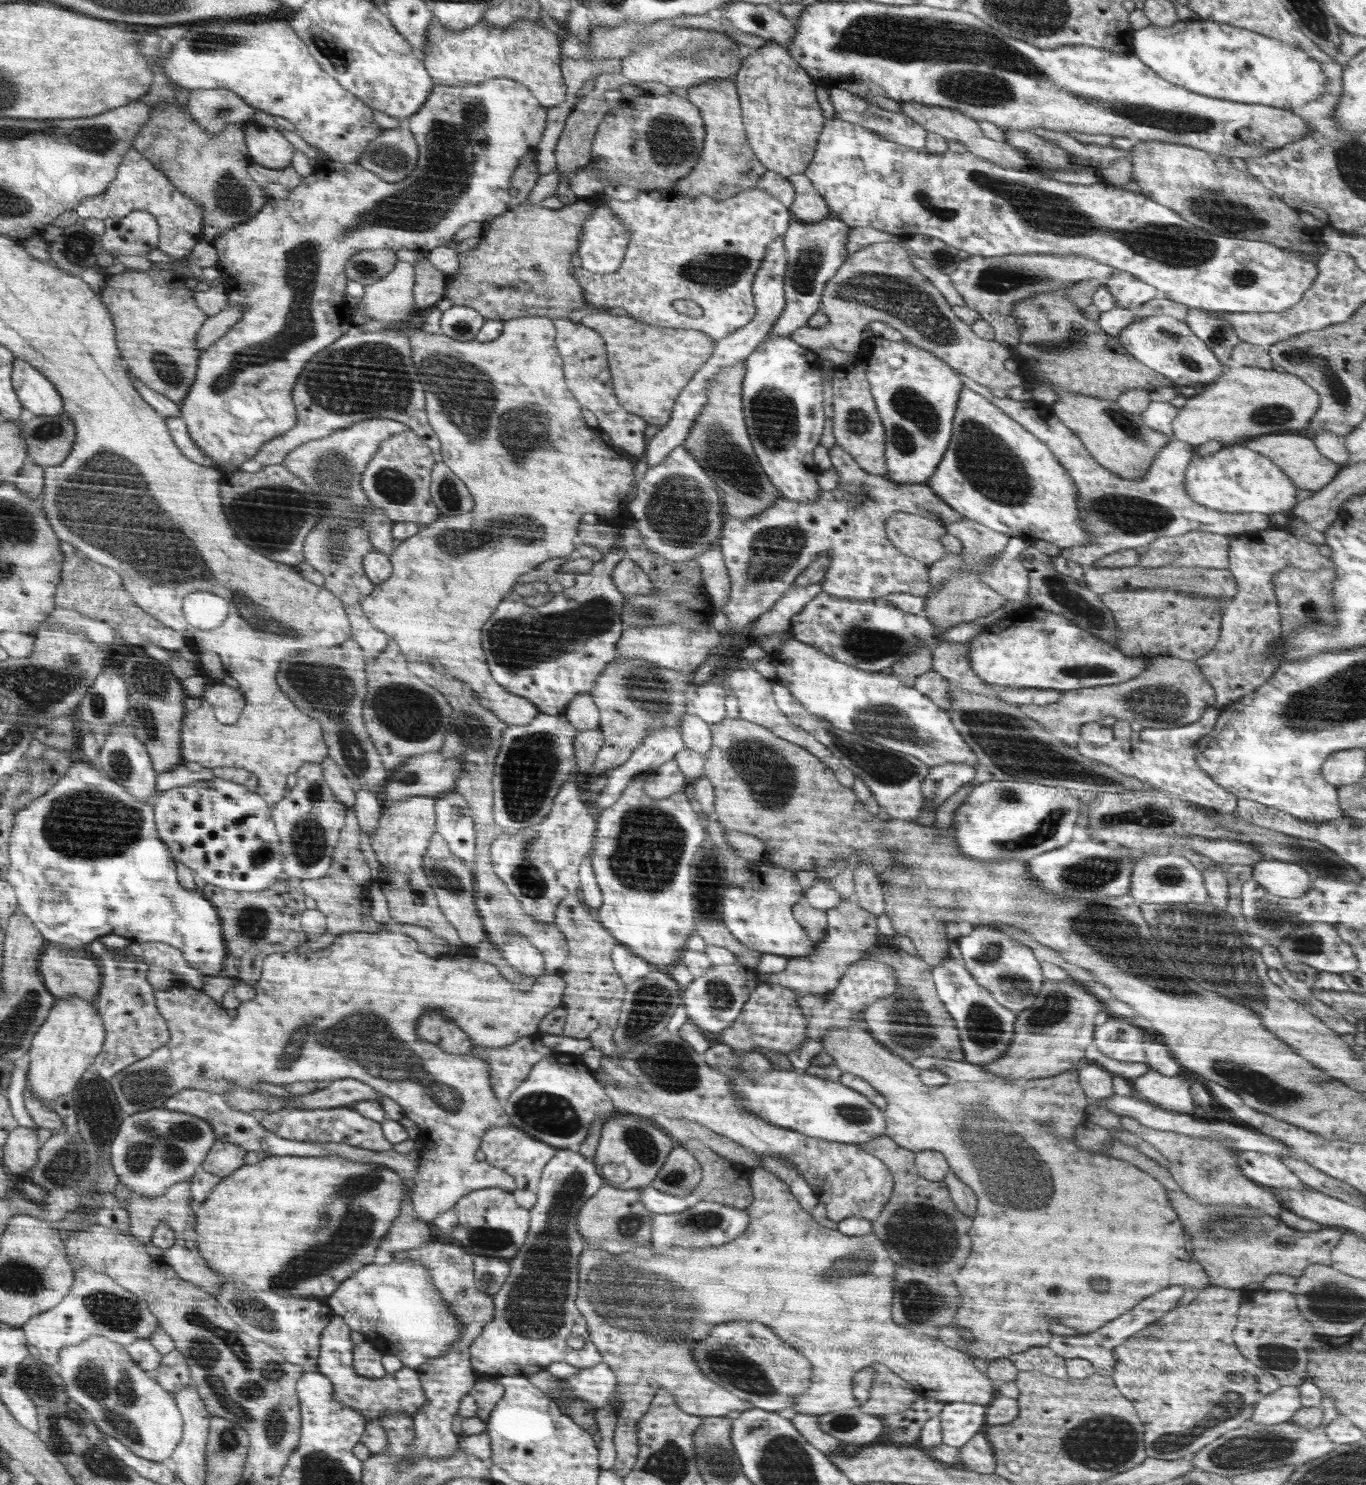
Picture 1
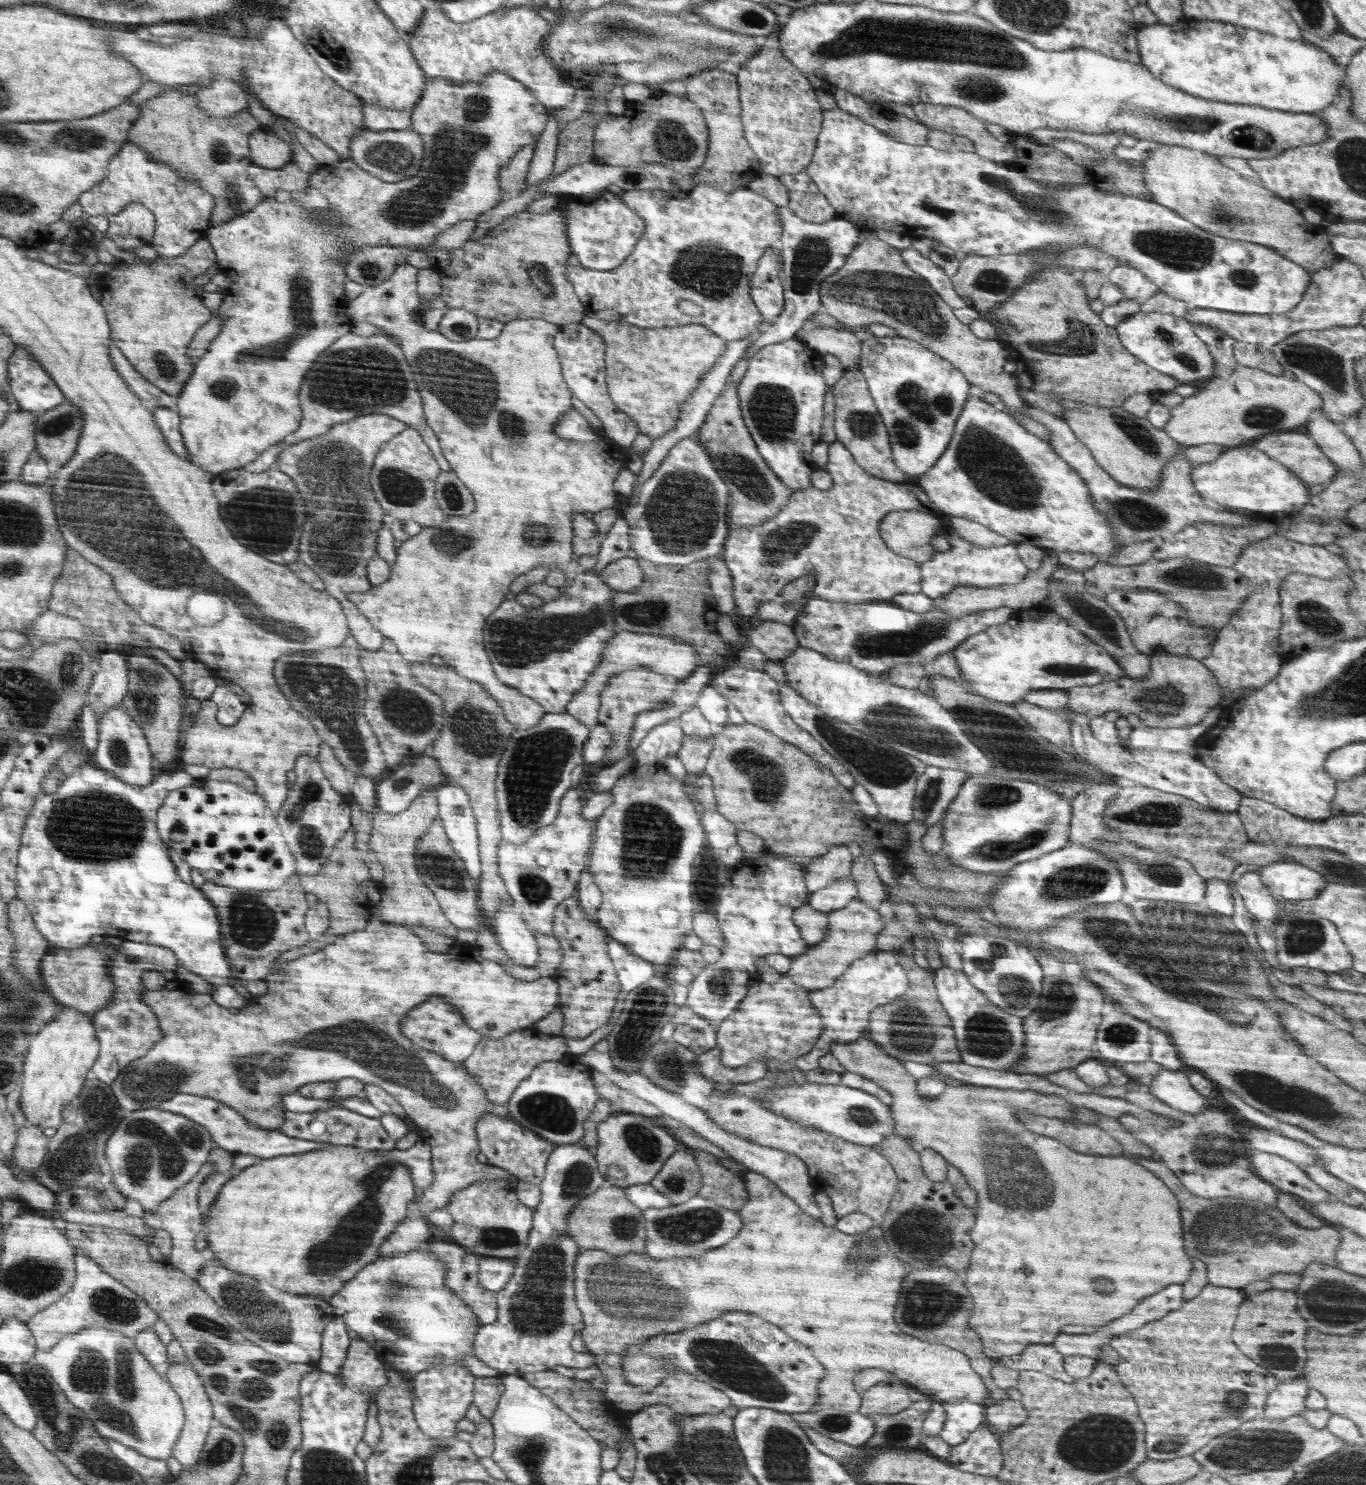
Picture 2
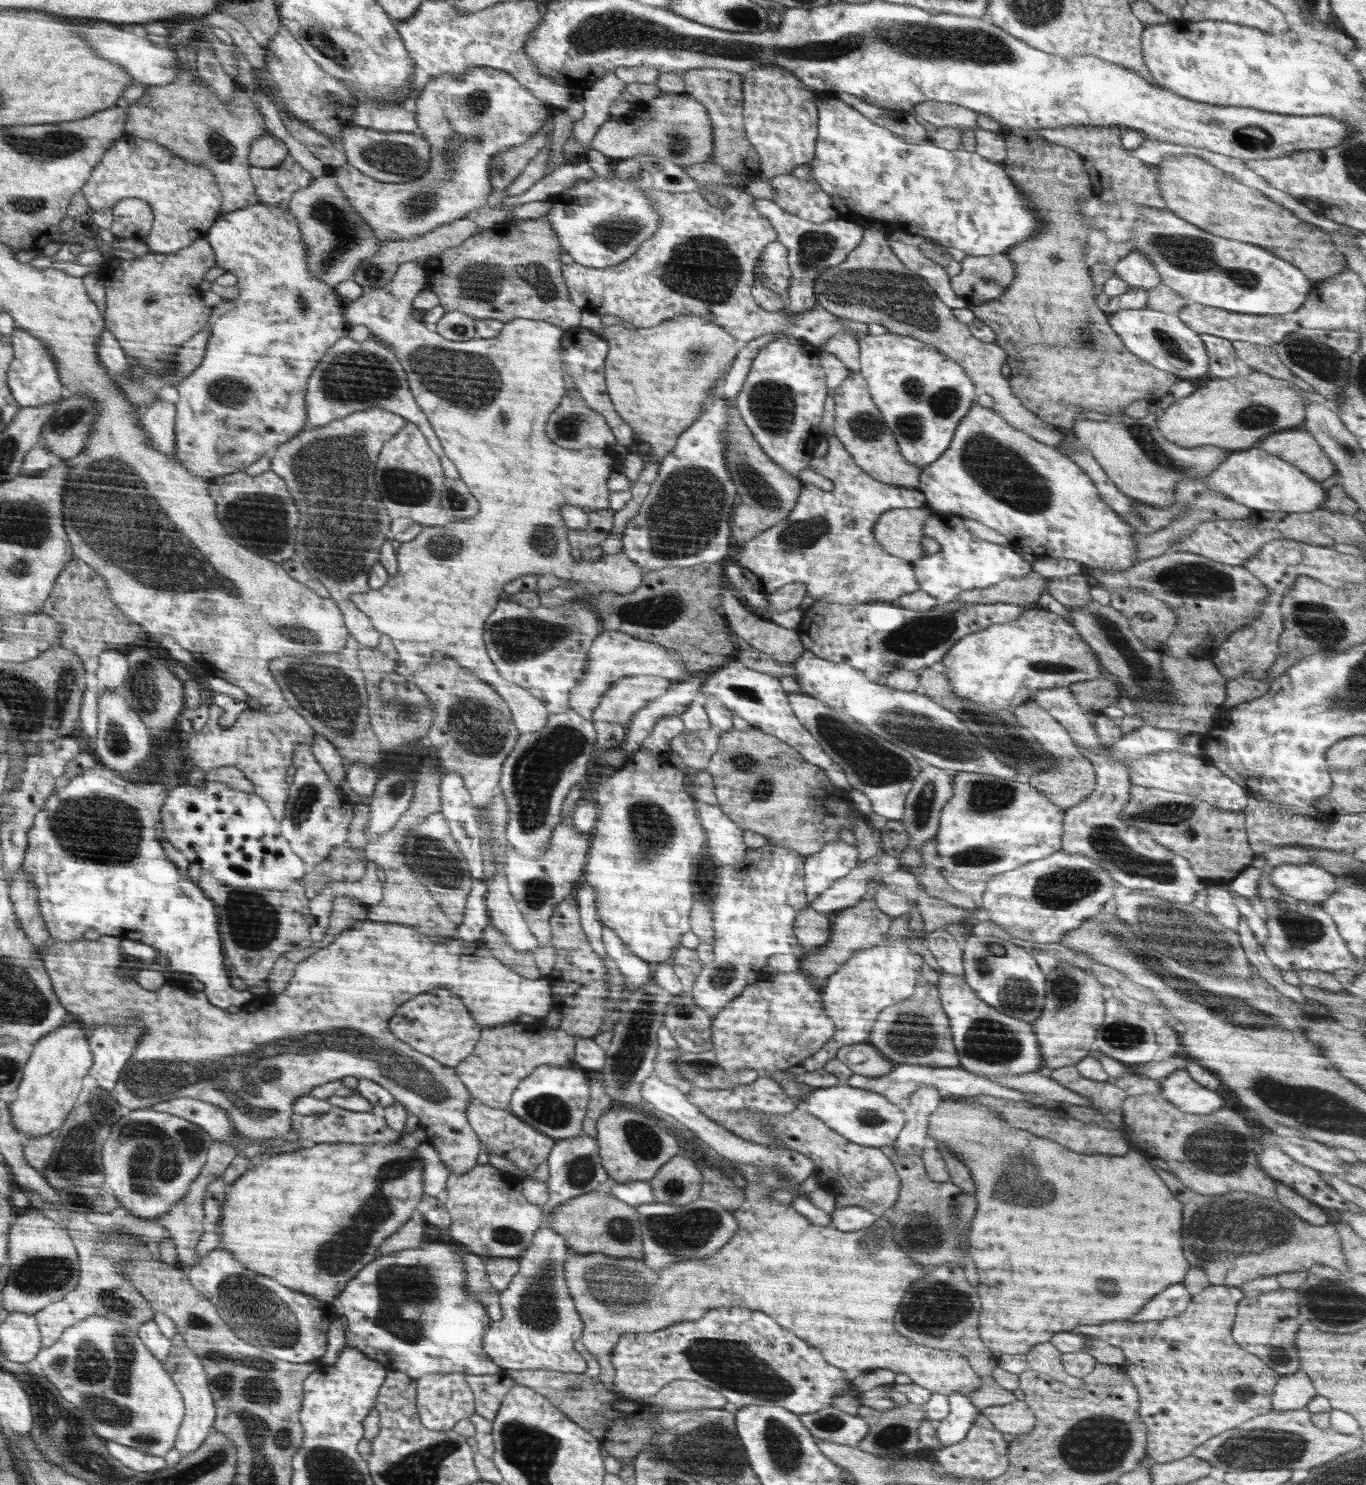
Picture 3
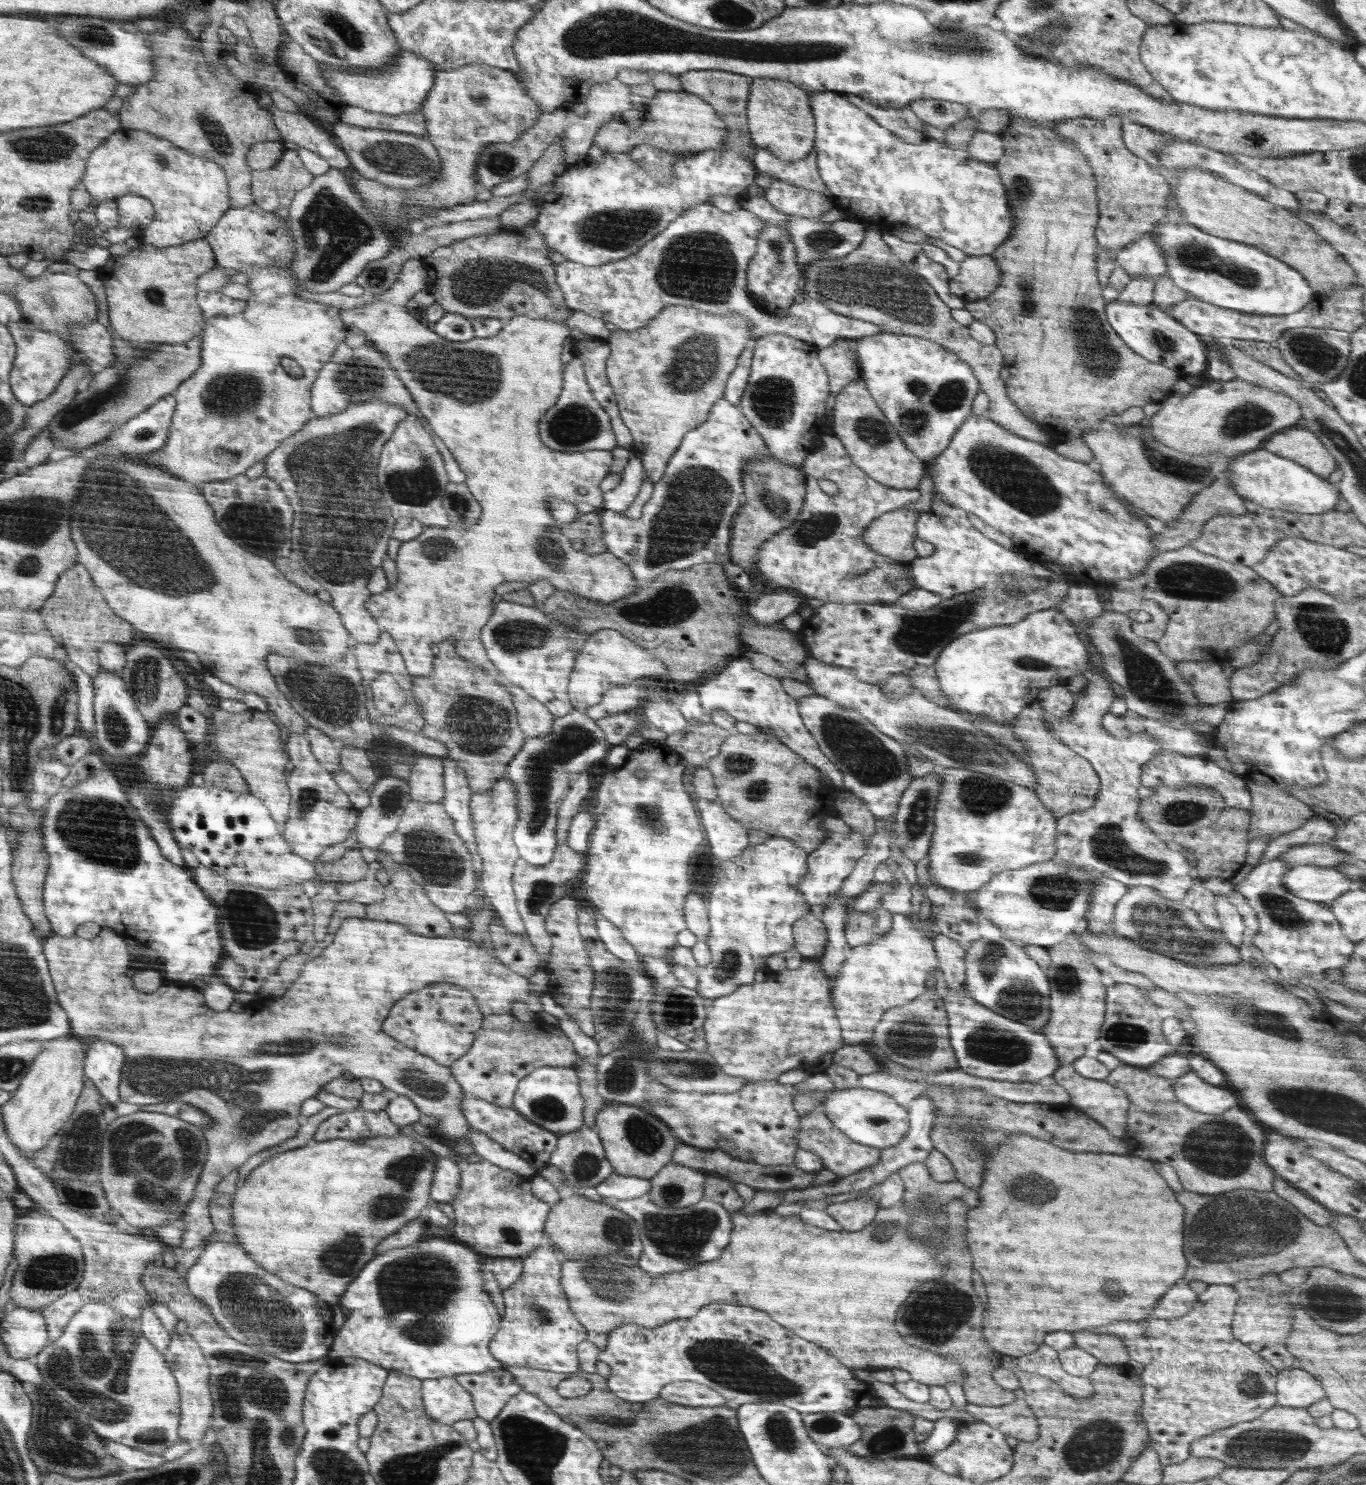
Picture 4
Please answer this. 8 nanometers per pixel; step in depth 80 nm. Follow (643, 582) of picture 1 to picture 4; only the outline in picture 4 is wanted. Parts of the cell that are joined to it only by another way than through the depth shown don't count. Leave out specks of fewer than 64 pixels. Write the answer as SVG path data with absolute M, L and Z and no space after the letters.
M408 259L401 268L397 282L384 294L378 294L378 301L364 307L342 309L341 319L346 326L363 330L374 348L390 356L390 362L394 360L398 377L409 390L411 398L418 402L420 413L458 461L460 470L466 476L464 483L481 506L481 517L474 526L450 524L446 527L426 527L414 541L403 543L397 557L398 584L393 584L380 594L373 594L365 607L378 616L376 619L381 632L393 636L398 652L401 652L413 677L429 675L432 672L432 644L454 636L457 651L467 661L486 669L513 696L526 738L545 736L551 732L555 716L526 690L505 680L489 659L480 630L493 614L496 605L492 599L497 589L512 581L535 583L547 580L557 590L576 592L600 604L610 604L626 597L626 594L630 594L630 586L635 592L636 575L630 565L608 552L594 556L578 553L567 536L561 533L560 523L553 518L548 505L552 497L571 503L587 502L594 507L600 504L603 498L598 484L604 476L611 474L612 452L588 450L560 453L546 446L541 434L538 436L538 420L546 414L546 410L557 404L563 390L560 352L562 342L568 336L568 327L563 322L516 315L496 336L454 342L435 335L432 327L425 324L419 314L406 310L408 300L426 288L427 274L423 264L419 259Z

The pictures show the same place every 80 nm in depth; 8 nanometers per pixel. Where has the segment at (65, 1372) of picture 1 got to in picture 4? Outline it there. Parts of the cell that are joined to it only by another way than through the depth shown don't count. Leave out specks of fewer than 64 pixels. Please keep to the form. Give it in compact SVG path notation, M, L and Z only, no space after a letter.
M92 1301L80 1307L62 1334L46 1345L34 1362L44 1382L78 1412L88 1414L88 1424L103 1440L120 1442L147 1453L162 1455L180 1441L181 1394L176 1375L161 1353L141 1331L139 1320L120 1316L112 1306Z

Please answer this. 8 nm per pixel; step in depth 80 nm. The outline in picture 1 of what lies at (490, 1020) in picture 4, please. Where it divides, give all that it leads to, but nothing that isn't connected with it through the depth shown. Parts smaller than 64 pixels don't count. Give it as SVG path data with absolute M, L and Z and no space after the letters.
M538 1032L505 1047L475 1050L475 1056L489 1064L489 1079L498 1099L508 1099L538 1062L553 1055L558 1057L554 1050L542 1044L541 1037Z

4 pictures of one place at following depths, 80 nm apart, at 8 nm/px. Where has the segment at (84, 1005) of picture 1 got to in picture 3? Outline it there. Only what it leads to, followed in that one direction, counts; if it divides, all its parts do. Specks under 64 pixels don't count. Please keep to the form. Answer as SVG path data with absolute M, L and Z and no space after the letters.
M73 1015L62 1027L33 1044L33 1051L22 1070L21 1083L16 1089L18 1097L8 1105L11 1123L18 1132L25 1136L25 1140L43 1134L48 1135L52 1130L65 1124L65 1120L69 1118L76 1106L77 1096L82 1088L82 1078L88 1074L89 1068L93 1066L93 1051L89 1047L89 1034L84 1029L84 1025L80 1021L76 1021Z

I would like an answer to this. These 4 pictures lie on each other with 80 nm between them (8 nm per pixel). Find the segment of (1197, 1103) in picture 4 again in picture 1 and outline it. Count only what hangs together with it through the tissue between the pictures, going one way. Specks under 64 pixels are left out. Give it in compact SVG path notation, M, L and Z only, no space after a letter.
M1148 1071L1138 1078L1129 1080L1134 1093L1157 1107L1193 1114L1196 1103L1189 1091L1190 1081L1179 1075L1166 1076L1158 1071Z

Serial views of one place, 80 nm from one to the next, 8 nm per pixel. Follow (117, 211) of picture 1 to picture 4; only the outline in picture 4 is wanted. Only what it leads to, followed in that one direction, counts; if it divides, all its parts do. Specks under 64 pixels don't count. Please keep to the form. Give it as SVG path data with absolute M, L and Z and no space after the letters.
M120 128L110 135L92 152L81 182L85 184L91 198L94 198L98 204L104 204L105 200L120 199L121 196L130 193L138 193L150 200L155 210L155 217L143 230L141 241L156 248L180 247L181 244L204 239L217 226L222 216L232 209L229 179L222 165L209 161L206 157L186 152L169 140L143 130Z

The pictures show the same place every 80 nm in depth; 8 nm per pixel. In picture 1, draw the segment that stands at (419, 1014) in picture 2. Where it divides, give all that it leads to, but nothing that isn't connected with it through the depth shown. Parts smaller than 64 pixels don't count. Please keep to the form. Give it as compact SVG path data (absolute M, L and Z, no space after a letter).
M426 1011L418 1017L416 1037L432 1044L437 1044L449 1054L466 1054L473 1046L468 1038L446 1015L436 1011Z

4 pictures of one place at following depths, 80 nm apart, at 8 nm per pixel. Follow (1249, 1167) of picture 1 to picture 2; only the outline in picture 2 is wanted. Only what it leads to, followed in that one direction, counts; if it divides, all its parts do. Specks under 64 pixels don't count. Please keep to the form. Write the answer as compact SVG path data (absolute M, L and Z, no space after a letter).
M1254 1150L1248 1158L1254 1174L1285 1193L1312 1202L1334 1200L1332 1194L1319 1187L1300 1167L1283 1156Z

